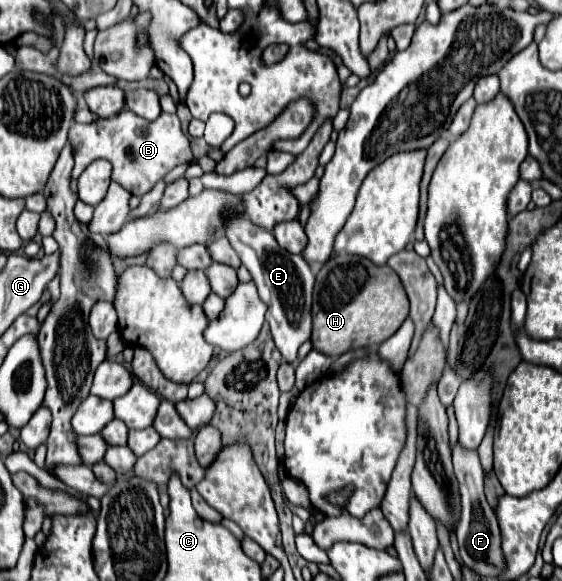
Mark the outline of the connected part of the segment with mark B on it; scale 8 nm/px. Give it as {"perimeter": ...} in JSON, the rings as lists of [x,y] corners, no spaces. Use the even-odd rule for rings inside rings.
{"perimeter":[[[125,108],[121,114],[107,120],[97,118],[91,124],[73,124],[69,142],[73,144],[75,154],[75,168],[71,174],[73,180],[77,180],[93,160],[105,158],[113,164],[111,178],[139,198],[147,194],[175,166],[193,160],[189,140],[183,134],[175,114],[161,114],[157,120],[147,122],[145,118],[139,118],[135,112]]]}

